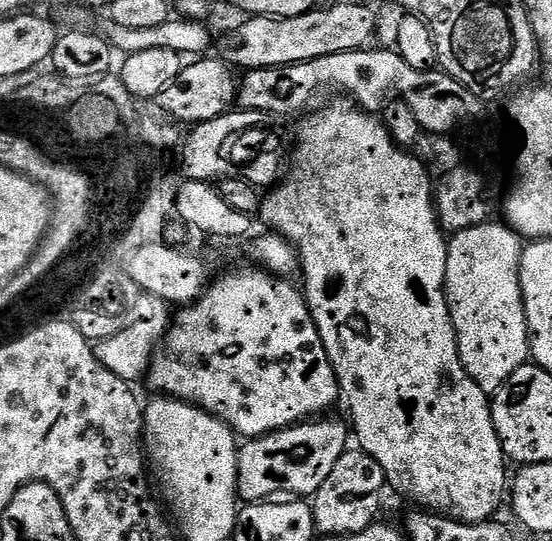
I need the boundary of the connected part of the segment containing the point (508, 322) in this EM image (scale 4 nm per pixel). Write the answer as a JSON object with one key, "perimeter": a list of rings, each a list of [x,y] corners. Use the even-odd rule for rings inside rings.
{"perimeter":[[[494,224],[468,227],[464,231],[453,234],[448,241],[448,267],[446,268],[446,302],[456,331],[458,354],[464,371],[487,395],[497,393],[499,387],[521,365],[531,360],[530,332],[520,287],[520,259],[524,241],[509,225]]]}

